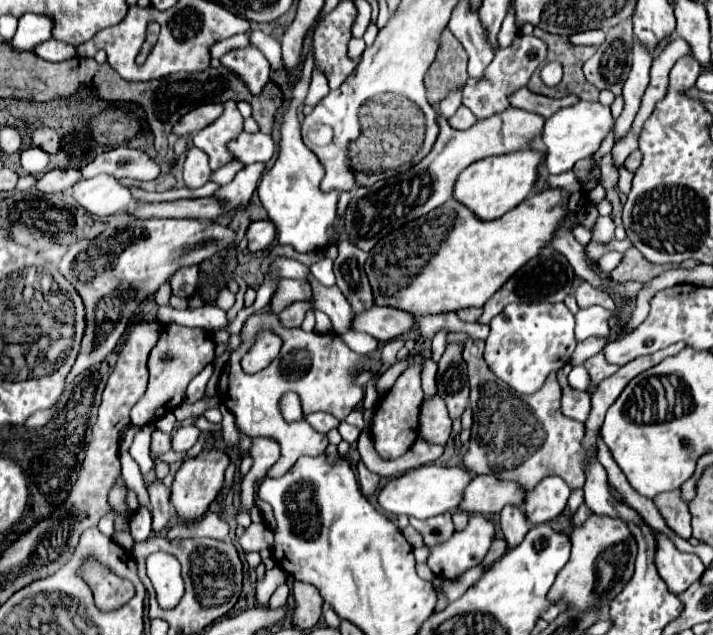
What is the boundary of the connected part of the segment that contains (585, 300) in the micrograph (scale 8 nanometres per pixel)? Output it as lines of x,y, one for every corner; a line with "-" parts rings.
582,281
582,283
576,287
574,297
576,297
580,309
592,307
592,305
600,305
600,307
604,307
604,309
608,309
608,311
614,309
614,299
612,299
608,293
596,291
596,289
590,287
586,281

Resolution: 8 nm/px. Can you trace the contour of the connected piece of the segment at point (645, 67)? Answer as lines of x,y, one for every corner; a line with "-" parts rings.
634,37
634,59
632,59
632,71
624,83
624,111
616,121
616,139
624,137
640,109
640,101
642,95
648,87
650,81
650,65
652,65
652,57
648,53
648,49
644,45
640,45
640,41

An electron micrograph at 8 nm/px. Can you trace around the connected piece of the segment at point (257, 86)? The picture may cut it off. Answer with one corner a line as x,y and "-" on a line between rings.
244,47
244,49
230,51
220,61
224,67
234,71
244,81
250,93
260,95
262,89
270,81
270,63
256,47

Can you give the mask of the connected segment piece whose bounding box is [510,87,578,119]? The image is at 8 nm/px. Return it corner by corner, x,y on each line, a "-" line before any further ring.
522,87
518,89
516,93
510,95
510,103
514,107
520,107
520,109
526,109
526,111
532,111
532,113
538,113
540,117
548,119
552,117
558,109
562,107
570,107
574,105
578,99
574,95
570,97
564,97
564,99
552,99
552,97
544,97
544,95
538,95
538,93
532,93
530,89

